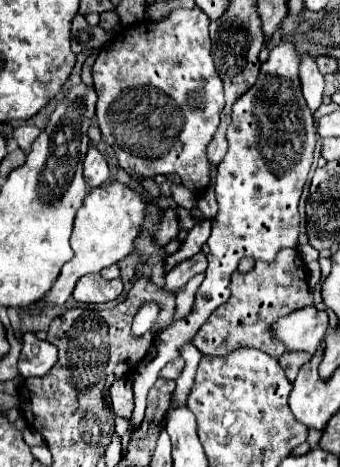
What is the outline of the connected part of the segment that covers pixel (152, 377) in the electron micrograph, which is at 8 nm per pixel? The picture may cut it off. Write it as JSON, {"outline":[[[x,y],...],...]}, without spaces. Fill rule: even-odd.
{"outline":[[[285,39],[269,53],[269,59],[261,65],[257,83],[237,99],[233,105],[233,119],[227,127],[229,149],[221,165],[217,167],[215,197],[219,211],[213,219],[213,231],[209,245],[209,267],[205,279],[197,289],[193,309],[185,319],[171,323],[155,337],[157,355],[147,367],[137,367],[133,373],[133,399],[135,409],[131,417],[131,433],[139,429],[145,413],[147,391],[157,381],[159,371],[175,357],[179,347],[187,343],[209,319],[209,315],[229,299],[229,277],[237,269],[239,259],[253,257],[261,261],[273,261],[283,247],[297,247],[299,237],[299,211],[297,203],[307,181],[317,131],[313,127],[313,113],[309,111],[299,83],[299,59],[295,47]],[[287,121],[303,121],[303,129],[289,129]]]}

